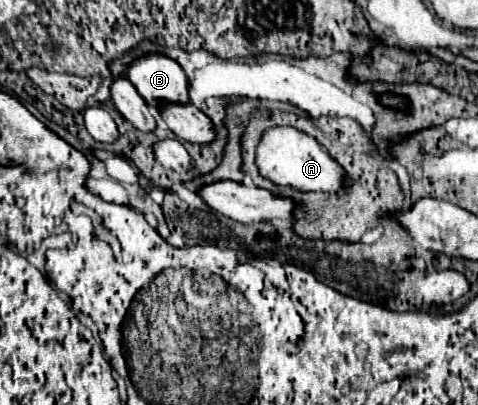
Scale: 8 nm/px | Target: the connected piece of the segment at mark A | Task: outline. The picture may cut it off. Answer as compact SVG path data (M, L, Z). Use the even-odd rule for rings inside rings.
M292 126L268 128L256 146L256 166L260 174L276 184L292 186L300 192L338 192L344 182L344 168L326 152L320 142Z

